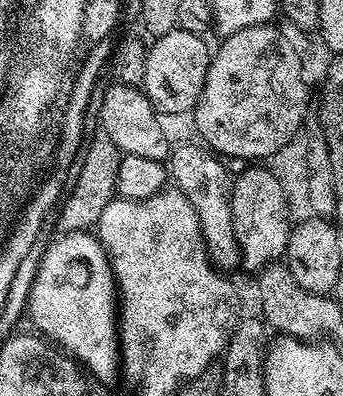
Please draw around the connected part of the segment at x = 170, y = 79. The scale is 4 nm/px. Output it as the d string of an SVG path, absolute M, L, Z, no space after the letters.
M174 29L166 35L156 36L148 44L145 56L147 69L143 90L151 101L154 111L165 115L188 116L197 106L205 78L209 72L211 47L205 44L202 36Z

